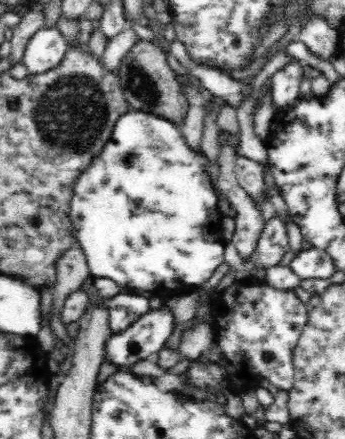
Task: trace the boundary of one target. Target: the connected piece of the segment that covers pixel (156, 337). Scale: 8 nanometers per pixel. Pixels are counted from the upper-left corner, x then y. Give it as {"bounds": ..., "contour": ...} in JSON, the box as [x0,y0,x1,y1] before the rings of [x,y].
{"bounds":[106,307,176,366],"contour":[[[167,307],[151,309],[122,334],[113,334],[106,344],[106,360],[116,366],[132,366],[138,360],[155,357],[163,350],[176,326]]]}

